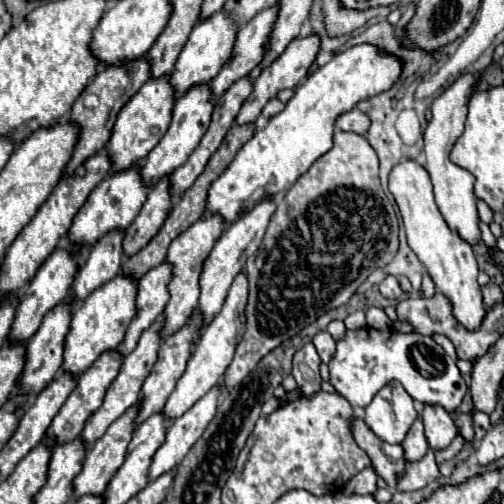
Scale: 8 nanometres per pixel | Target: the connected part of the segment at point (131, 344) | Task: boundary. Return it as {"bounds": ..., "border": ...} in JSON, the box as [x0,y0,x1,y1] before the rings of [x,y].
{"bounds":[118,262,172,354],"border":[[[162,262],[160,266],[156,266],[156,270],[148,270],[148,274],[140,278],[136,316],[118,346],[122,354],[130,354],[136,348],[140,334],[164,312],[164,306],[168,304],[168,278],[172,278],[172,266],[168,266],[168,262]]]}

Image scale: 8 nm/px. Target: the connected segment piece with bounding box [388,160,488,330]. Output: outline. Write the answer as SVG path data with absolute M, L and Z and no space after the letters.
M404 160L392 168L388 188L394 194L396 204L402 212L408 246L420 258L420 262L426 266L430 278L436 284L436 290L450 300L454 318L466 330L478 330L484 322L484 314L488 314L488 306L484 304L482 288L476 280L478 278L476 256L472 252L472 246L466 244L464 240L460 240L460 236L448 228L442 214L438 212L428 172L418 162Z

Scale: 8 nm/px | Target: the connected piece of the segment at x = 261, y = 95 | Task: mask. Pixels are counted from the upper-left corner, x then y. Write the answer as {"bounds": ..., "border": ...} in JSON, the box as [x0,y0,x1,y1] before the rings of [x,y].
{"bounds":[236,34,320,124],"border":[[[310,34],[306,38],[296,38],[290,42],[290,46],[270,64],[262,70],[262,74],[254,80],[254,90],[250,94],[250,98],[242,104],[242,110],[236,118],[238,124],[248,124],[248,122],[254,122],[258,116],[260,116],[260,110],[264,108],[264,104],[274,98],[280,90],[284,88],[296,88],[306,76],[308,76],[308,70],[312,68],[316,56],[320,52],[320,36],[318,34]]]}

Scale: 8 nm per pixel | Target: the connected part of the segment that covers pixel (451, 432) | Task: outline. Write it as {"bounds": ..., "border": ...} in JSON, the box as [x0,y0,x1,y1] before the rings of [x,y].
{"bounds":[422,404,458,450],"border":[[[426,404],[424,412],[422,412],[422,422],[426,428],[426,440],[428,440],[430,448],[434,448],[434,450],[448,448],[458,434],[458,430],[452,422],[452,416],[442,406]]]}

